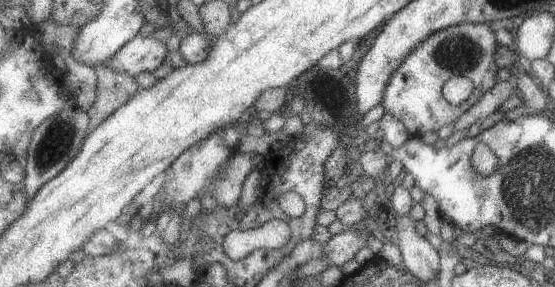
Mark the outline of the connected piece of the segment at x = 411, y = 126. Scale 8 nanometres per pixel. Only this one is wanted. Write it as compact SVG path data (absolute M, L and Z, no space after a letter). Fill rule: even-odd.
M461 23L428 36L391 75L383 91L382 107L395 116L411 137L437 132L445 124L453 124L467 108L471 108L497 82L497 66L493 52L497 48L495 34L487 23ZM451 75L464 76L473 85L471 96L459 104L449 104L442 95L442 84Z

